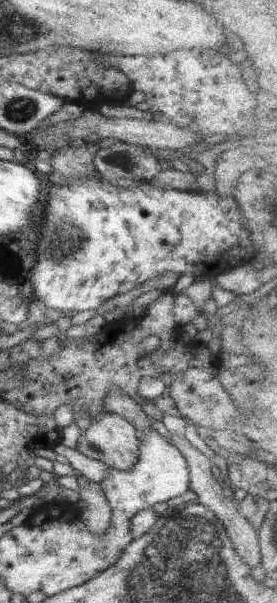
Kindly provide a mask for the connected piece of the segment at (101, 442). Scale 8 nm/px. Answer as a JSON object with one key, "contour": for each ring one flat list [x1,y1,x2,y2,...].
{"contour":[[100,410,91,417,92,425,86,429,77,443,76,449,86,457,105,463,114,471,124,472,133,466,140,457,139,434,127,419,121,415]]}

